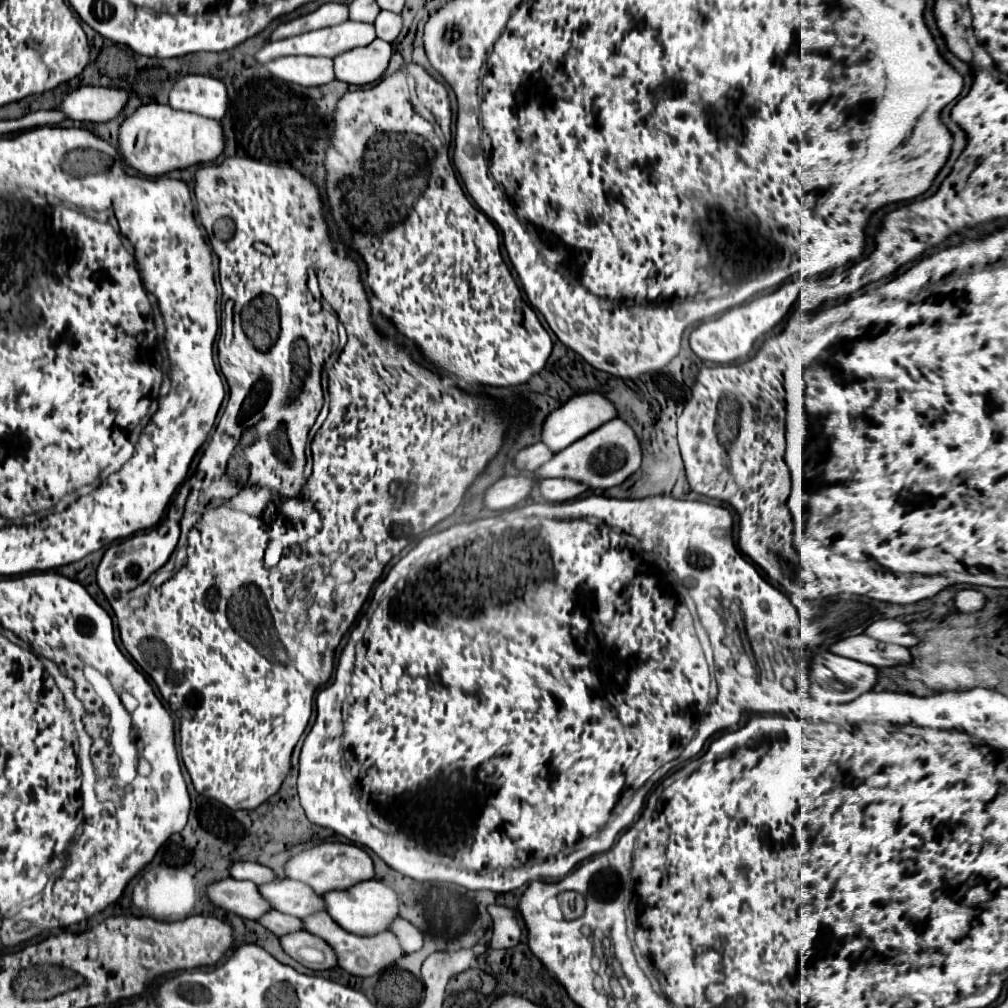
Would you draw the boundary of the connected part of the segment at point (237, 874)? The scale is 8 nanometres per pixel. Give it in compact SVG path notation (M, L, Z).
M235 862L231 866L231 876L237 880L251 880L255 884L265 884L269 880L275 880L273 872L257 862Z

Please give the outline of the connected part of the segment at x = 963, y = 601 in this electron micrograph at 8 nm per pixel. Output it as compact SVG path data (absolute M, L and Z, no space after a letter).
M965 588L955 592L955 606L959 612L975 612L983 608L983 604L985 604L985 596L975 588Z

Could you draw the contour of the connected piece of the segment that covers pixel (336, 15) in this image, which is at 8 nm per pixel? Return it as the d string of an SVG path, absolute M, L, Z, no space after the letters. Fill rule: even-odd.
M327 2L321 8L317 8L311 14L299 16L295 20L283 22L279 24L273 32L269 40L281 40L281 38L289 38L289 36L297 36L303 32L311 32L311 30L319 30L319 28L327 28L327 26L335 26L345 22L349 16L349 10L345 4L335 4L335 2Z

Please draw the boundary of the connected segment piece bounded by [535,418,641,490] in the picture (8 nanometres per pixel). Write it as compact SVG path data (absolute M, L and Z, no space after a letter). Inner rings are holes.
M613 418L609 422L605 422L603 426L599 426L597 430L589 432L585 438L573 442L571 446L563 448L561 452L555 452L551 460L547 460L545 464L541 464L539 470L535 470L537 478L571 478L575 482L581 482L593 490L605 490L611 486L619 486L625 478L629 478L641 464L641 446L639 440L635 436L635 432L629 428L629 424L625 424L621 418Z

